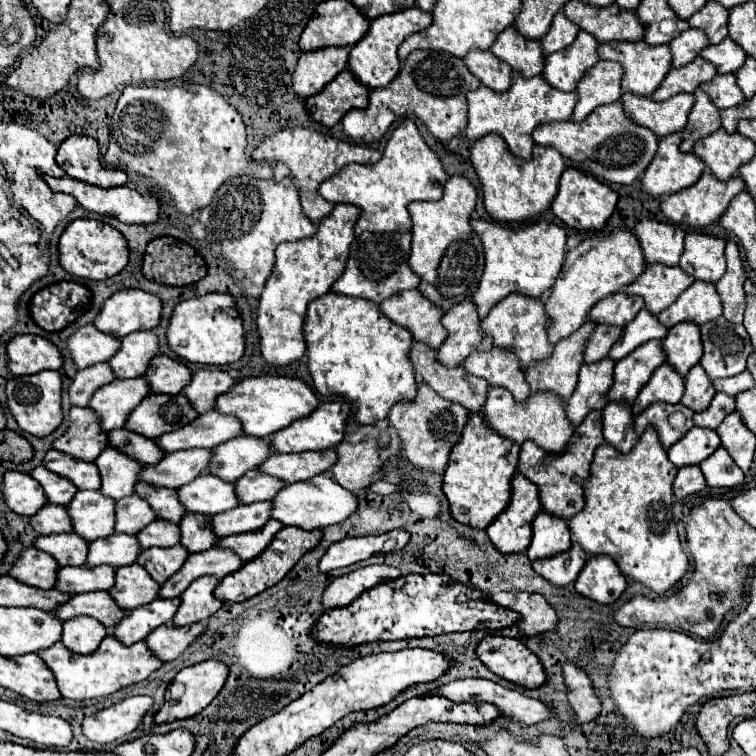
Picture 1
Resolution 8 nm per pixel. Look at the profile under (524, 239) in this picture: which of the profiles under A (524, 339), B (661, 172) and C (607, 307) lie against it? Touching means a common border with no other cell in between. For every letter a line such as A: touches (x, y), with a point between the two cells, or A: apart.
A: touches (507, 296)
B: apart
C: apart

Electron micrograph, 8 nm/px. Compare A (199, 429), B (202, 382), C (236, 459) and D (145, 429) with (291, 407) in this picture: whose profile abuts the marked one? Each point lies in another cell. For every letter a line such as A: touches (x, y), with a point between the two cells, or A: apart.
A: touches (230, 417)
B: touches (221, 394)
C: touches (254, 437)
D: apart

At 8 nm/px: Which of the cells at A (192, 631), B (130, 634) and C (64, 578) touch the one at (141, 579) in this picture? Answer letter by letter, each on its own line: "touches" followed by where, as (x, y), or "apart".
A: apart
B: touches (141, 605)
C: touches (114, 580)

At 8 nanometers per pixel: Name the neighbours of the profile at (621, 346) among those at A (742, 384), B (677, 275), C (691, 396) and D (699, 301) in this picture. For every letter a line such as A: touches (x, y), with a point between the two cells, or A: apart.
A: apart
B: touches (649, 311)
C: apart
D: touches (661, 323)

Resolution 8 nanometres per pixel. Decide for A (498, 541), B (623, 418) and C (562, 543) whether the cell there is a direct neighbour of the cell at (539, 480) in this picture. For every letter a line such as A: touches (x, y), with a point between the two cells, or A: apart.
A: touches (533, 484)
B: touches (602, 426)
C: touches (553, 515)

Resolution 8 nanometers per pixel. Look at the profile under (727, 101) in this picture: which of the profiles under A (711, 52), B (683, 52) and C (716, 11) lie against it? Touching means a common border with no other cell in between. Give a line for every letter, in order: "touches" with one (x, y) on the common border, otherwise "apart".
A: touches (726, 73)
B: apart
C: apart

